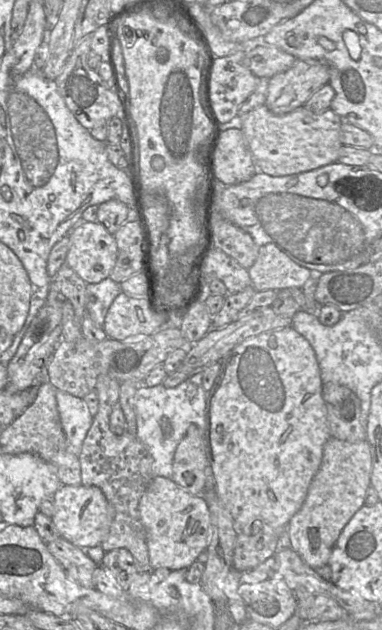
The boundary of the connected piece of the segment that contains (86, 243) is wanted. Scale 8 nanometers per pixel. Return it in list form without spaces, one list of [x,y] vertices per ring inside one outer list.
[[[79,222],[70,230],[65,264],[86,283],[109,277],[117,259],[114,235],[99,222]]]

